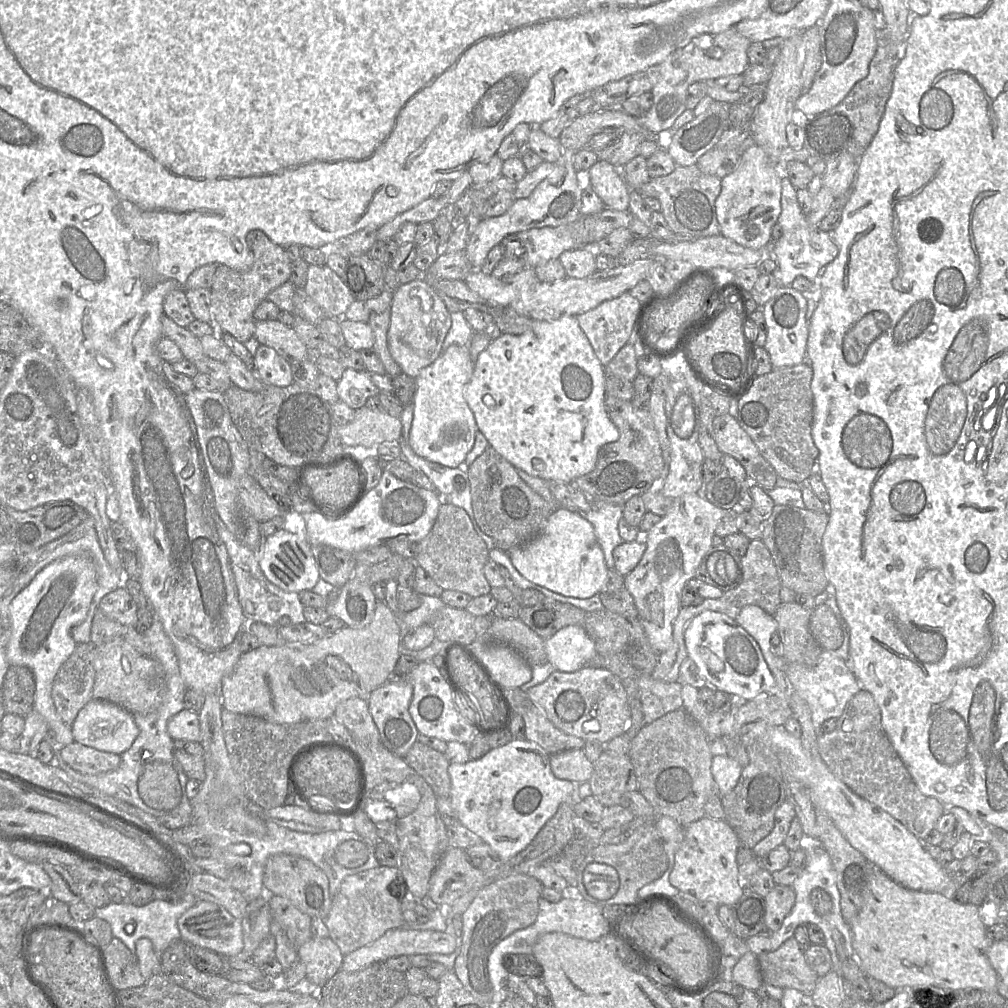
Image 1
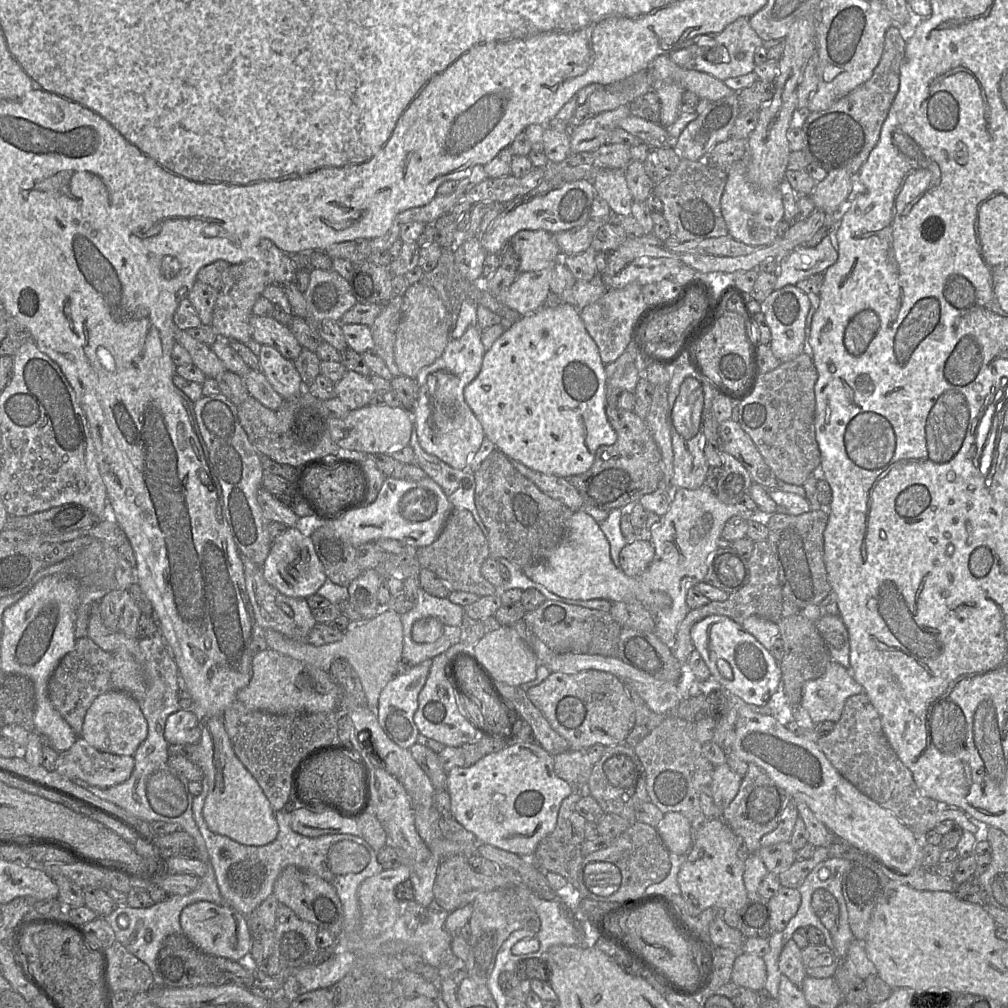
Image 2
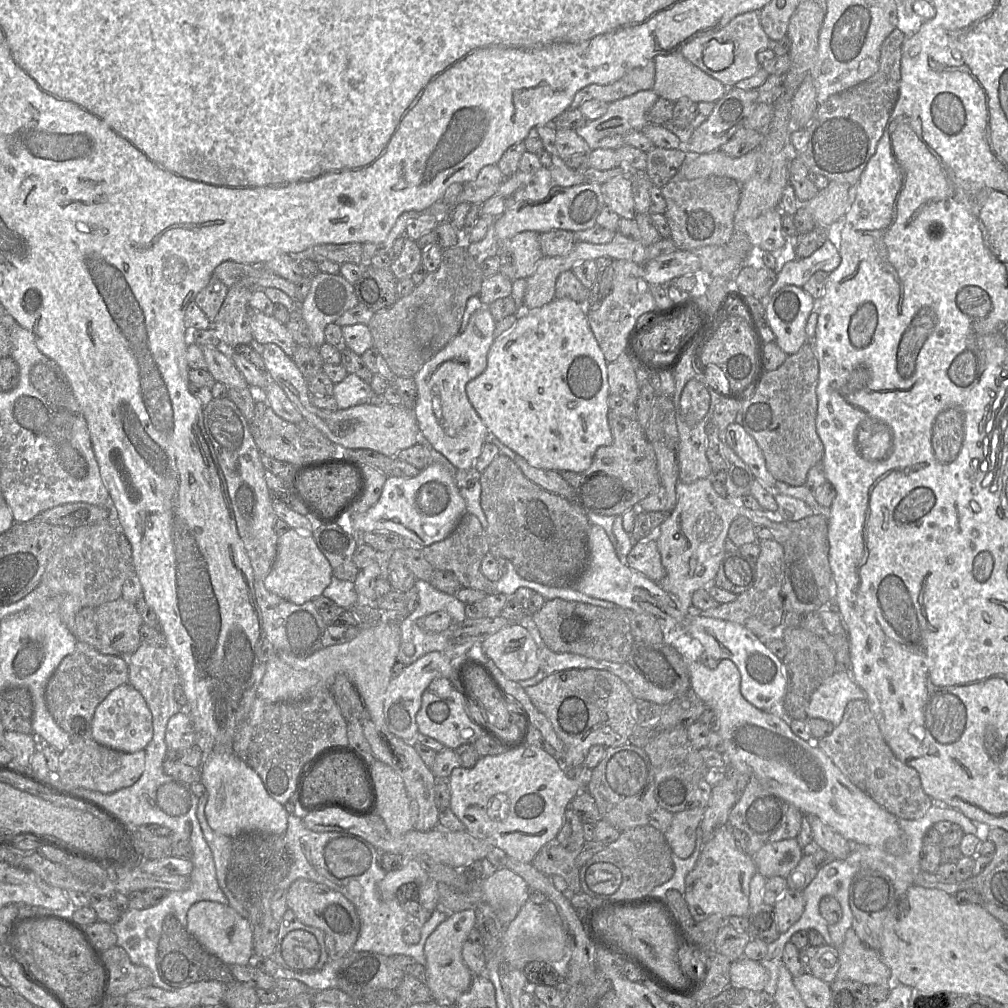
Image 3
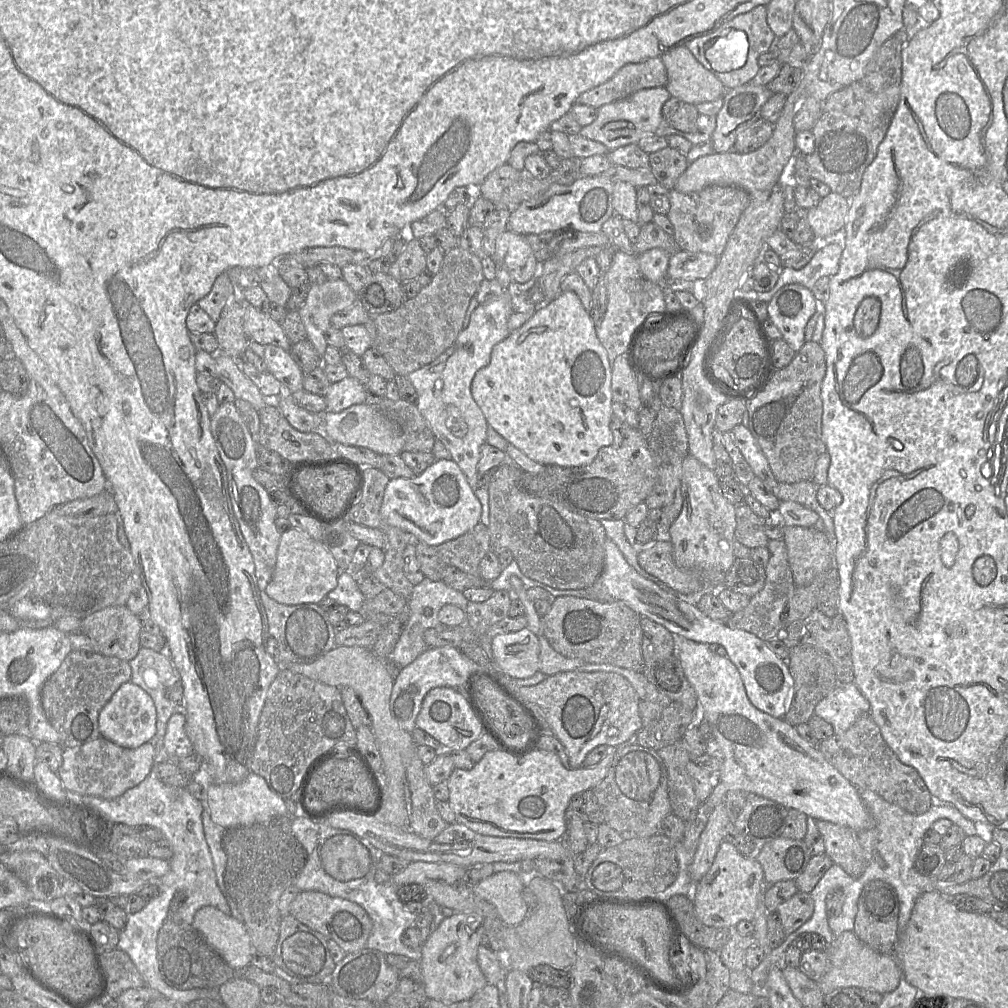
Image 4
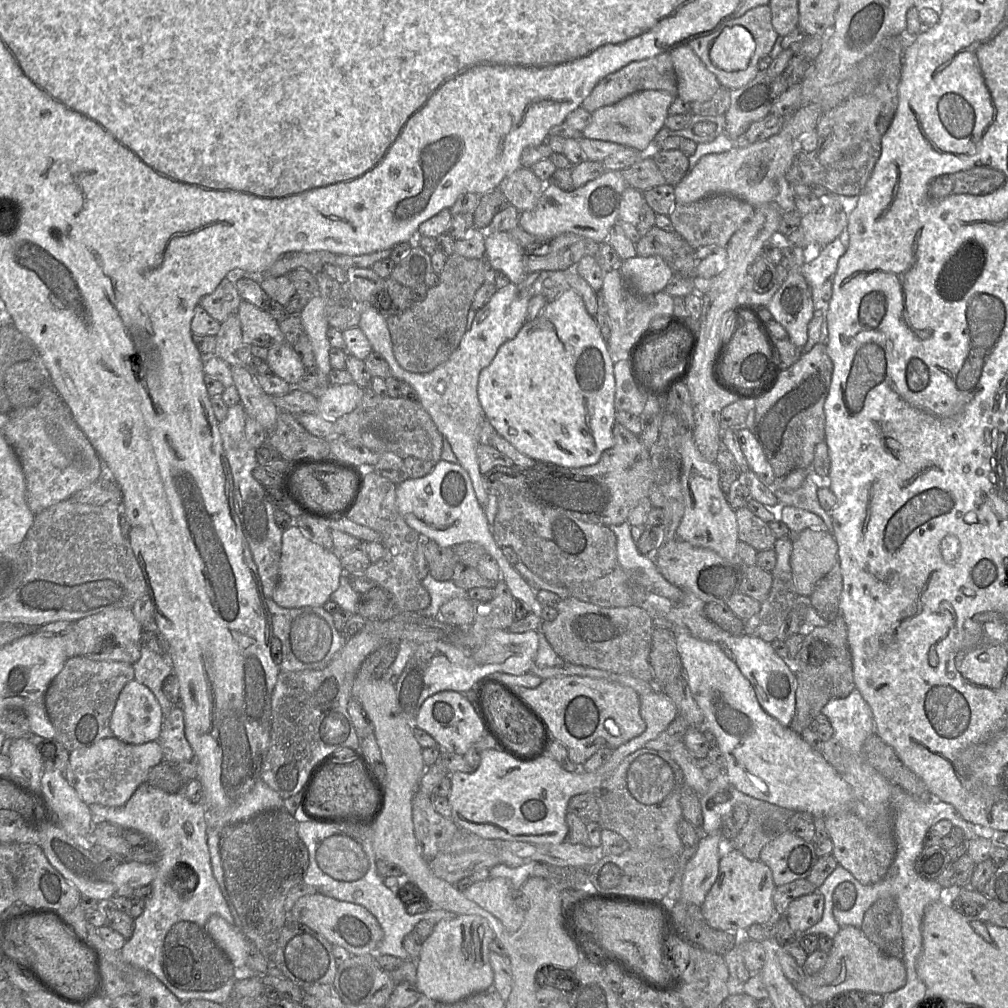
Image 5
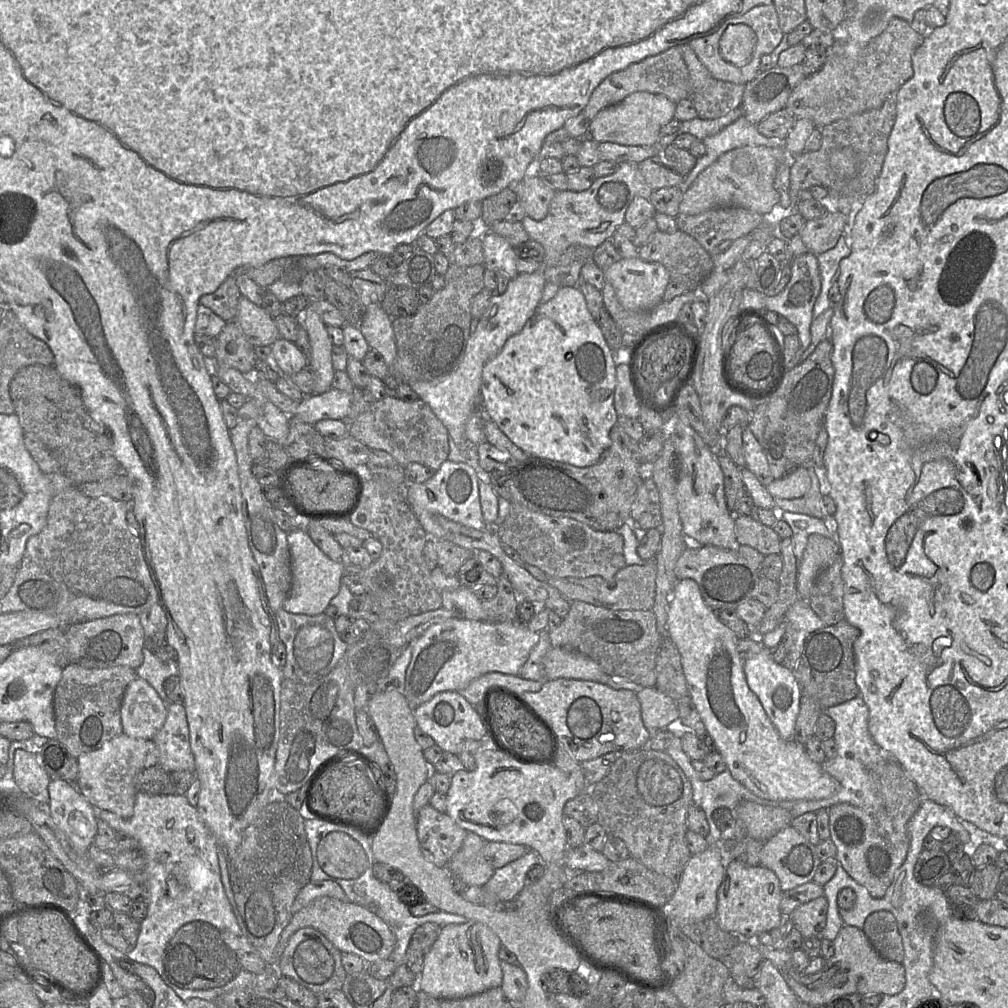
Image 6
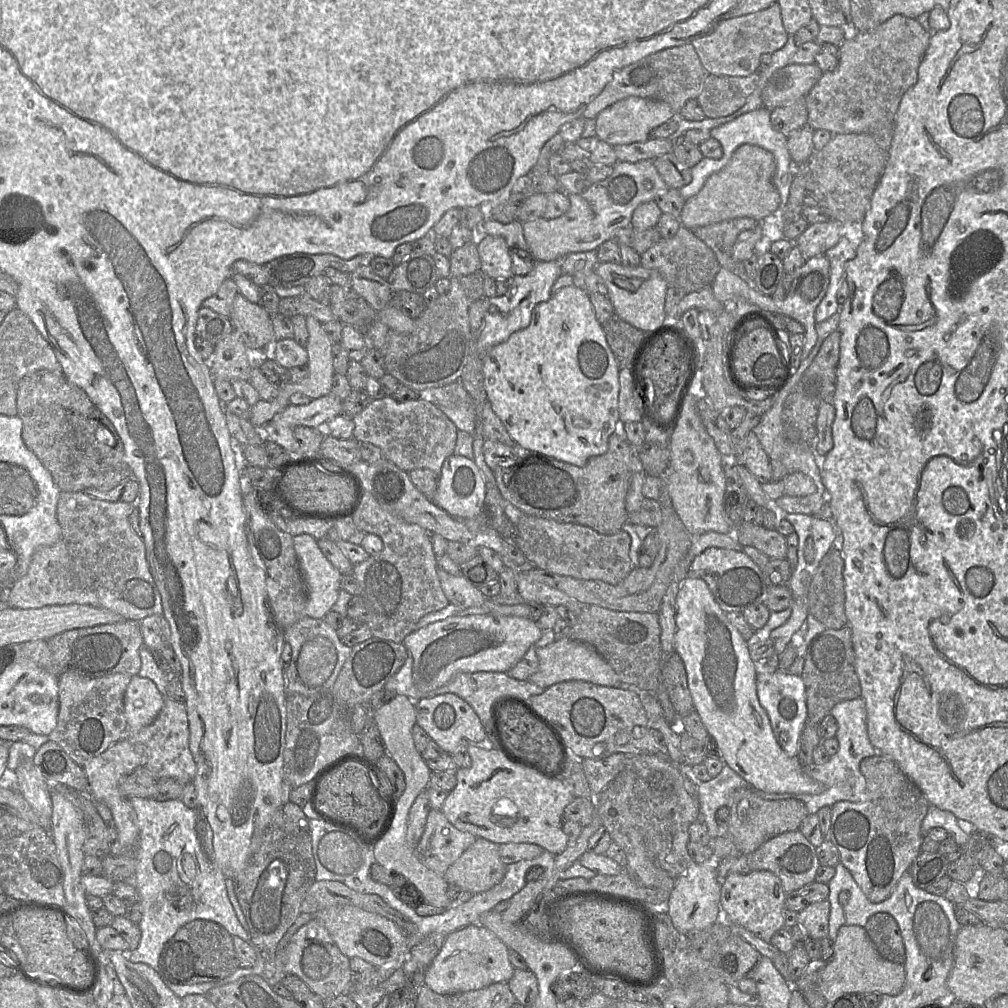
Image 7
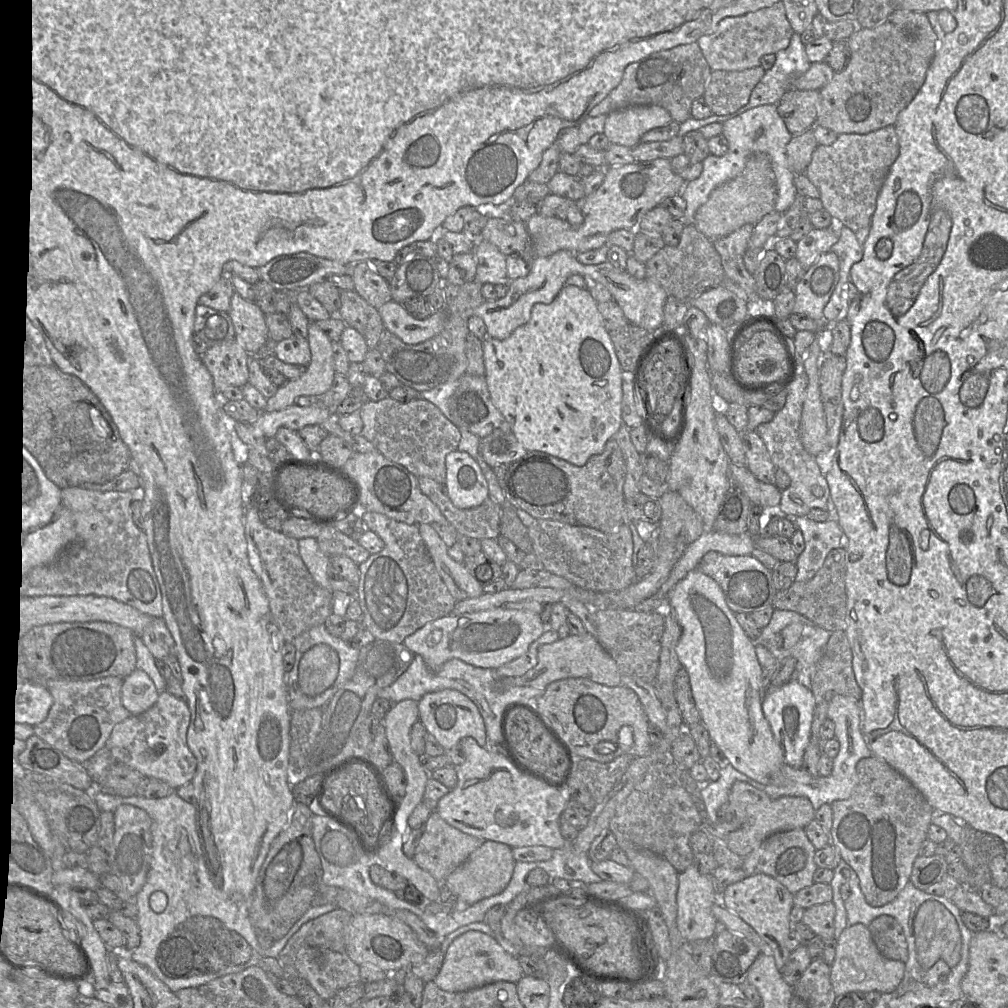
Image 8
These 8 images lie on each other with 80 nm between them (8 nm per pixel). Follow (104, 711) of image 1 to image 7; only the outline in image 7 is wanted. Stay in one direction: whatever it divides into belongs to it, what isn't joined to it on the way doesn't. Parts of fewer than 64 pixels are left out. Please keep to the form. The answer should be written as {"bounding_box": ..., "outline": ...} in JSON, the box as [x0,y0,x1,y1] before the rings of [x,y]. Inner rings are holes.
{"bounding_box":[124,675,164,732],"outline":[[[138,675],[131,678],[124,695],[124,712],[129,732],[150,725],[164,706],[164,697],[155,683]]]}

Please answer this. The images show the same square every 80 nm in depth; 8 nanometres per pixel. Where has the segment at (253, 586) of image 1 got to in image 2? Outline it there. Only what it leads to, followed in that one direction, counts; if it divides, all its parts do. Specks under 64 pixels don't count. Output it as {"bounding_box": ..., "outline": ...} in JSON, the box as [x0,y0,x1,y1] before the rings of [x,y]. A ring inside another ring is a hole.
{"bounding_box":[241,556,317,641],"outline":[[[241,556],[241,558],[244,568],[246,592],[259,629],[272,629],[289,639],[306,641],[310,631],[317,623],[306,599],[293,598],[282,594],[264,579],[262,567],[257,566],[245,557]]]}

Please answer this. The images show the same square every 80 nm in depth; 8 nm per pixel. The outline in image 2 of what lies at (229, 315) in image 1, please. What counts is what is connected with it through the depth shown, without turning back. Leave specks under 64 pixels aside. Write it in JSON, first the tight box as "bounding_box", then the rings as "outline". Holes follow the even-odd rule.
{"bounding_box":[212,239,298,343],"outline":[[[262,239],[256,256],[241,264],[231,264],[222,275],[221,287],[215,302],[212,324],[219,338],[247,343],[251,337],[250,318],[257,299],[268,285],[293,283],[298,270],[290,255],[279,249],[271,240]]]}

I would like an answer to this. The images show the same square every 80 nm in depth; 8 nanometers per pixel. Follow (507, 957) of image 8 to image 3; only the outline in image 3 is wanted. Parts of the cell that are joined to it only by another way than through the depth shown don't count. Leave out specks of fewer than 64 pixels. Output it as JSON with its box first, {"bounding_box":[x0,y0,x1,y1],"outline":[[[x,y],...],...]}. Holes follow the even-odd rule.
{"bounding_box":[424,909,476,1004],"outline":[[[466,909],[451,914],[430,934],[424,945],[426,964],[426,985],[433,1001],[440,1004],[452,1004],[471,986],[473,974],[462,958],[462,947],[474,929],[476,916],[474,909]]]}

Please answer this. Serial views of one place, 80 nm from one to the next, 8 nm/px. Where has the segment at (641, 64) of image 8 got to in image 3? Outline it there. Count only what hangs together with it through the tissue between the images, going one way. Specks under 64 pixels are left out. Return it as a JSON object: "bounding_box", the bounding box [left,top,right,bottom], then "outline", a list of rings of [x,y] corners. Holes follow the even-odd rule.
{"bounding_box":[569,64,655,109],"outline":[[[647,64],[628,71],[619,80],[610,84],[590,84],[576,92],[569,109],[578,108],[587,100],[601,100],[611,103],[641,90],[650,90],[655,82],[655,64]]]}

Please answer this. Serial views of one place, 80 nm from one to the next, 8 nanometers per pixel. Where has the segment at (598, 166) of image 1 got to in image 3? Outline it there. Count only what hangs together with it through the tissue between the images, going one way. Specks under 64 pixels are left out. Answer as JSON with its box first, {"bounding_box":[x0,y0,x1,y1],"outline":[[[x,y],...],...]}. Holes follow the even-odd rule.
{"bounding_box":[601,176,635,219],"outline":[[[618,176],[601,184],[605,204],[620,218],[635,219],[631,176]]]}

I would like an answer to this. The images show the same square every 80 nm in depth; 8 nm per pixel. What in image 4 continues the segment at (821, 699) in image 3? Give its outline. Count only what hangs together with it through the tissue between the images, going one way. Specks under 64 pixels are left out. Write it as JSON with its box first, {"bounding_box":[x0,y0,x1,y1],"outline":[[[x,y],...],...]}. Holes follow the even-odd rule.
{"bounding_box":[814,682,870,734],"outline":[[[854,682],[837,685],[814,709],[814,715],[827,721],[834,729],[834,734],[848,730],[864,714],[870,713],[870,704]]]}

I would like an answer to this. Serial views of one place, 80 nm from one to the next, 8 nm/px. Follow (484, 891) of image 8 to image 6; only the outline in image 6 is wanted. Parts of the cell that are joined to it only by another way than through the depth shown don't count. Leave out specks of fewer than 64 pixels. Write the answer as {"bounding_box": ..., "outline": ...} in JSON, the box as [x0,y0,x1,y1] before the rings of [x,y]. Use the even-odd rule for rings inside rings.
{"bounding_box":[447,831,495,887],"outline":[[[468,831],[461,849],[449,861],[447,868],[454,877],[460,878],[468,886],[483,887],[492,877],[495,869],[483,857],[483,848],[487,840],[472,831]]]}

